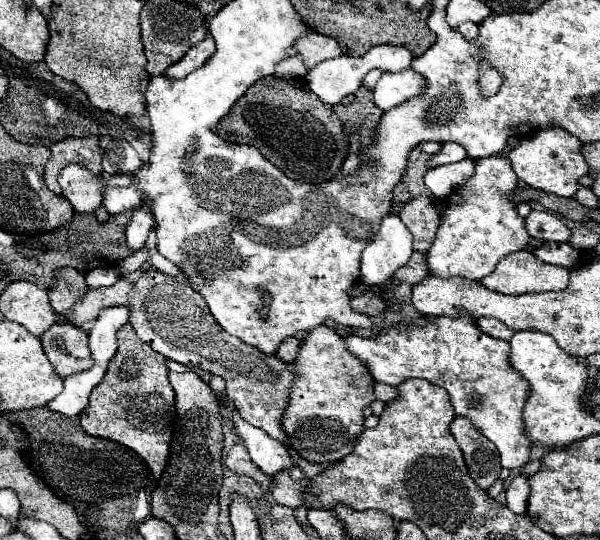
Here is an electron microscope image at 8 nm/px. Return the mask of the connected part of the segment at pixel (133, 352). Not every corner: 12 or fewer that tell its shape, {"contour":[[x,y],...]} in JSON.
{"contour":[[130,324],[80,424],[160,478],[174,428],[166,358]]}

